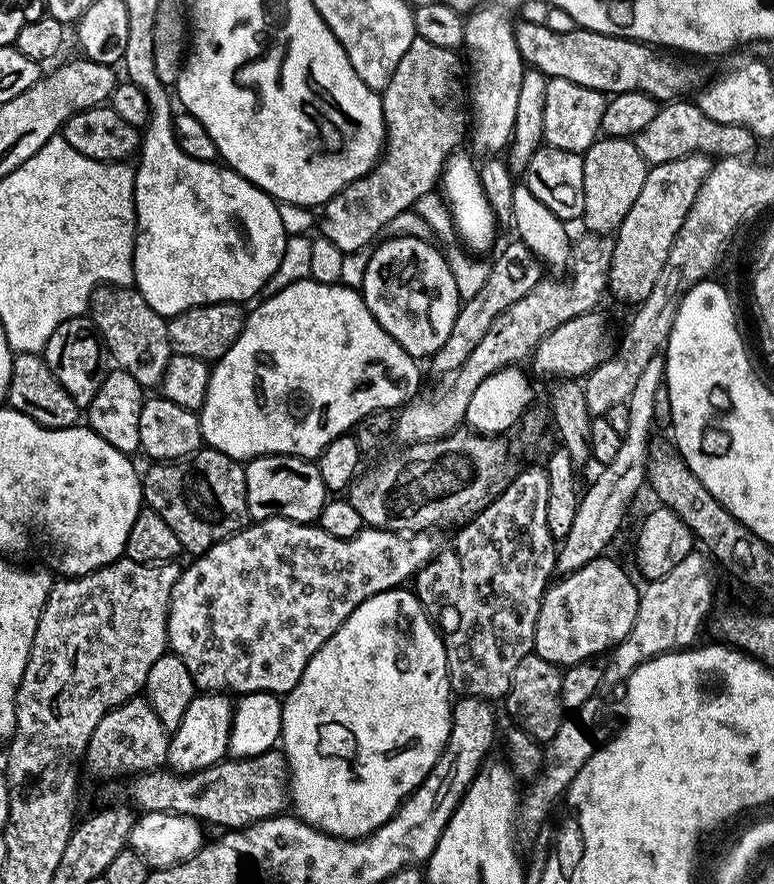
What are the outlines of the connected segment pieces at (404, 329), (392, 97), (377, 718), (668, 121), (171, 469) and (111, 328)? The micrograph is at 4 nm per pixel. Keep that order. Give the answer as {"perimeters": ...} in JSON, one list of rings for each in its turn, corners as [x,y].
{"perimeters":[[[[396,236],[393,240],[383,240],[371,249],[372,257],[364,268],[364,301],[370,314],[374,314],[377,322],[400,343],[402,350],[417,358],[430,358],[440,349],[442,342],[450,338],[450,329],[454,327],[454,318],[462,303],[458,286],[454,286],[454,274],[448,268],[445,253],[435,243],[427,244],[416,236]]],[[[417,38],[410,42],[410,50],[402,54],[402,62],[394,66],[394,74],[380,97],[384,111],[384,146],[379,160],[367,174],[347,184],[322,208],[324,217],[320,220],[319,235],[330,238],[330,242],[334,242],[338,250],[352,254],[362,251],[364,247],[367,249],[391,220],[398,219],[407,208],[409,211],[427,192],[433,191],[439,185],[446,162],[452,157],[452,153],[463,145],[460,144],[463,140],[465,143],[470,132],[470,104],[466,99],[466,64],[456,55],[451,48],[434,46],[434,42]]],[[[404,586],[391,588],[389,592],[380,592],[369,600],[363,600],[350,614],[350,618],[346,618],[346,622],[342,622],[339,630],[314,653],[298,682],[298,686],[294,686],[294,690],[286,693],[282,700],[280,740],[282,741],[282,751],[288,757],[290,800],[294,805],[295,815],[308,824],[312,824],[324,832],[329,832],[331,836],[358,840],[382,827],[430,774],[430,770],[438,762],[448,741],[452,725],[454,693],[448,684],[444,639],[440,637],[435,623],[428,617],[424,607],[420,604],[420,599],[416,596],[415,591],[408,589],[407,592],[406,589],[407,587]]],[[[681,98],[665,103],[654,114],[650,126],[642,130],[634,137],[638,146],[638,154],[650,166],[662,162],[674,162],[674,158],[689,156],[691,152],[703,152],[706,156],[719,158],[722,156],[747,157],[747,152],[755,144],[757,137],[750,130],[742,126],[730,126],[722,122],[714,122],[714,118],[706,118],[706,114],[700,108],[699,103],[687,104],[687,99]]],[[[207,446],[201,447],[199,452],[189,456],[187,460],[175,462],[152,462],[147,465],[148,473],[142,476],[142,500],[149,508],[153,508],[158,518],[166,521],[166,526],[174,530],[181,549],[185,553],[199,554],[210,550],[218,542],[230,538],[236,532],[248,527],[250,517],[246,502],[246,474],[241,461],[230,458],[218,450]]],[[[102,284],[94,289],[88,312],[115,367],[130,374],[141,388],[155,389],[166,370],[166,362],[174,355],[168,337],[168,320],[158,315],[135,287],[114,284]]]]}

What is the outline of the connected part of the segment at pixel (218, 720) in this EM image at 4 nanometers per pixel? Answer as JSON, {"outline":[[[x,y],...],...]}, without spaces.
{"outline":[[[201,691],[194,697],[190,706],[186,706],[186,714],[182,714],[182,722],[178,722],[178,730],[169,735],[167,767],[177,774],[187,774],[206,770],[225,759],[233,707],[233,701],[219,692]]]}

